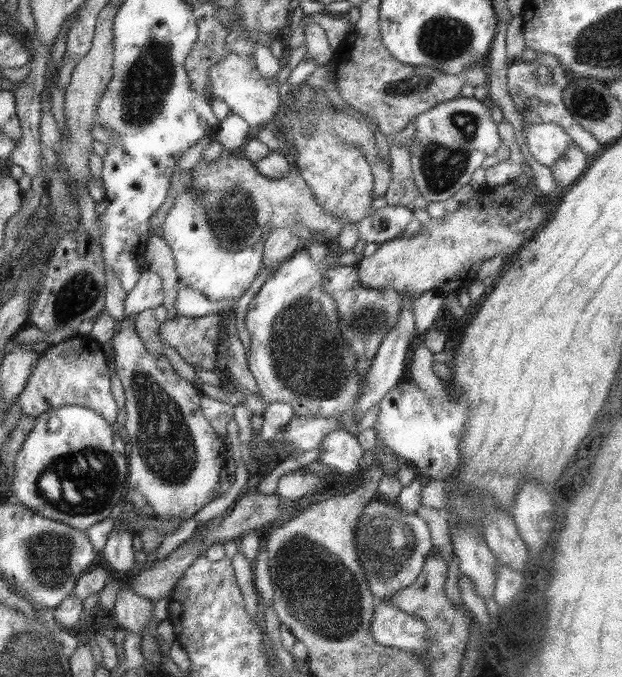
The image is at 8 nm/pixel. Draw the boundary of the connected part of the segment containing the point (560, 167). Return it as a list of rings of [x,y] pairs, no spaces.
[[[573,144],[562,158],[550,166],[550,170],[557,184],[570,188],[586,172],[590,161],[591,158]]]

